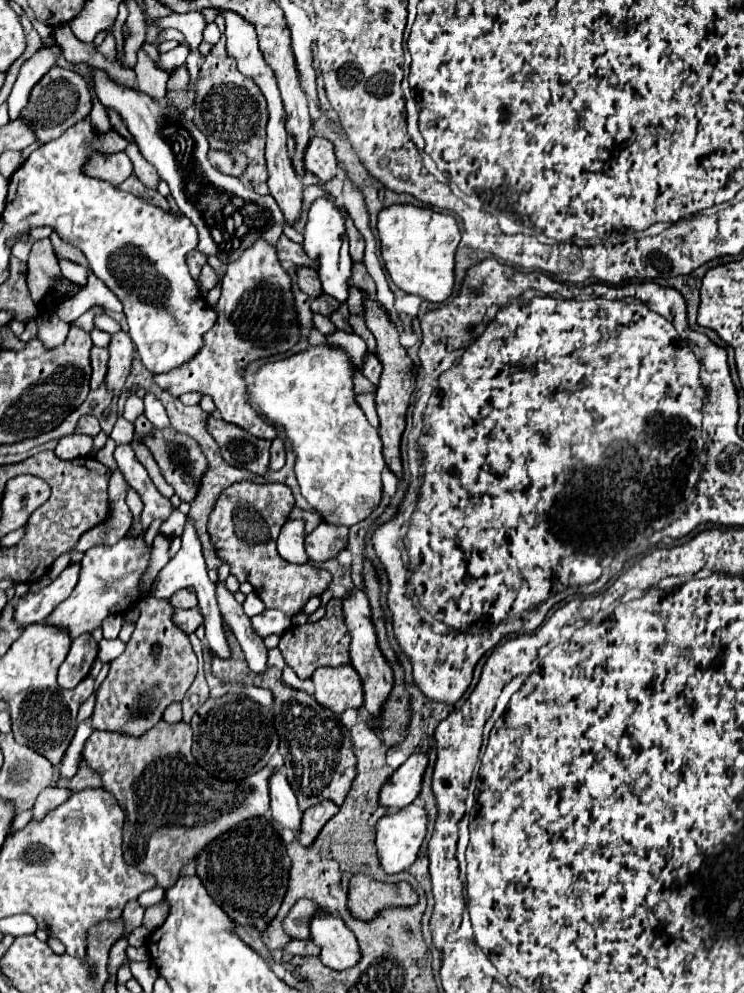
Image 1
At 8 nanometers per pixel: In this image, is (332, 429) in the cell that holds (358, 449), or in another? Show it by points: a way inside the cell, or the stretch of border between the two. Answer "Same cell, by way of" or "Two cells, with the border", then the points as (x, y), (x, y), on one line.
Same cell, by way of (346, 438)

